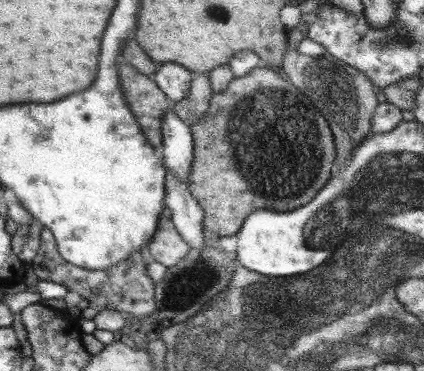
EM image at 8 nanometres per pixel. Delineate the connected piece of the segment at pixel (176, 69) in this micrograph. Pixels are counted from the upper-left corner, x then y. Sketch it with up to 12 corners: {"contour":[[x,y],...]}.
{"contour":[[165,62],[153,79],[174,104],[189,96],[193,75]]}

